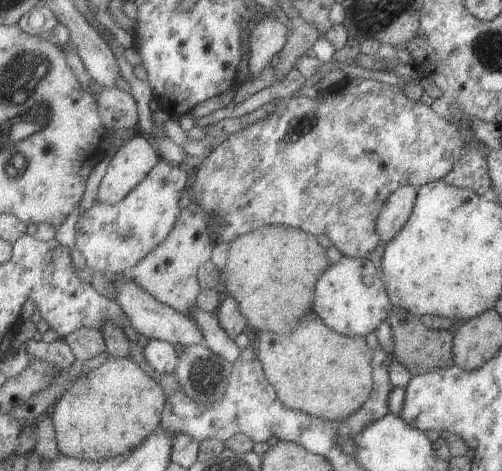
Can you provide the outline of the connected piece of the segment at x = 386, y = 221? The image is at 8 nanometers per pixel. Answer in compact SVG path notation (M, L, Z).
M407 184L388 199L377 221L379 235L383 241L390 242L409 223L418 195L419 189Z

